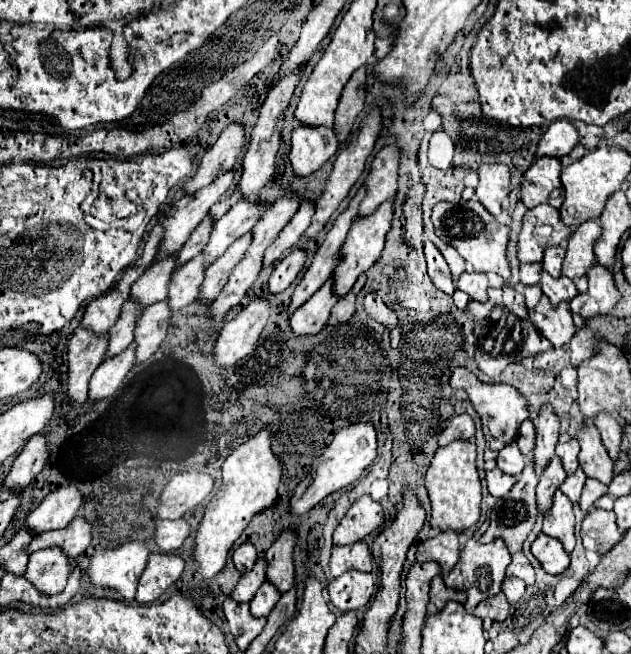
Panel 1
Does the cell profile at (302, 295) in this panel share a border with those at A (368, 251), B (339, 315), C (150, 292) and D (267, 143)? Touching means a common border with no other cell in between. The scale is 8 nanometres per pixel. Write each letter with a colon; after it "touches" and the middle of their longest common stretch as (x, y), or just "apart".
A: touches (342, 247)
B: apart
C: apart
D: apart

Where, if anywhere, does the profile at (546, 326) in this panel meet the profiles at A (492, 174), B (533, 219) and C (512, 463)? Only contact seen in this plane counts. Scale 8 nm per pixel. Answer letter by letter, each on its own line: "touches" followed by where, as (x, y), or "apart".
A: apart
B: apart
C: apart

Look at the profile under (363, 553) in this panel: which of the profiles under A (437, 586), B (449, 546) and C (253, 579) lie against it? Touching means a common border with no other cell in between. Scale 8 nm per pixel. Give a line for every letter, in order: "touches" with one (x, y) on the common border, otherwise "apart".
A: apart
B: apart
C: apart

